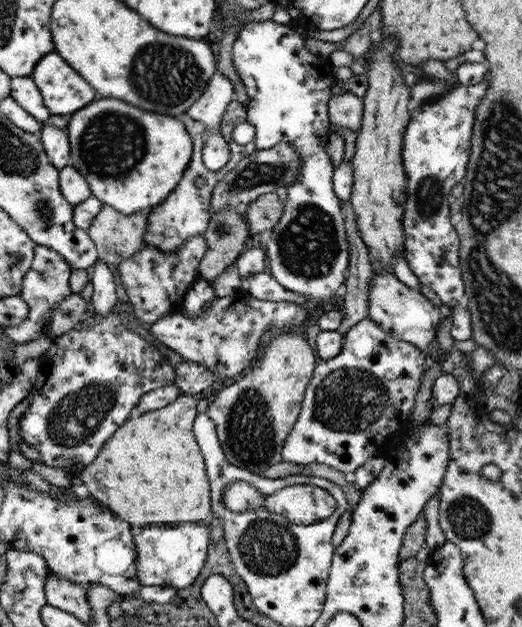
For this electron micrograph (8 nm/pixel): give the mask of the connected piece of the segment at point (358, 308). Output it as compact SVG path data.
M341 201L345 232L349 243L349 264L346 272L344 295L344 313L342 323L337 329L342 337L346 337L349 329L356 323L368 318L368 293L373 267L367 245L363 242L357 226L357 215L352 204Z

